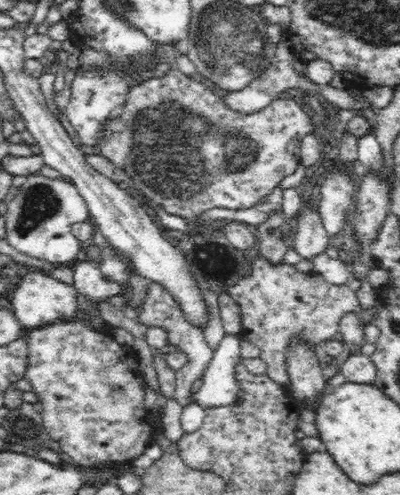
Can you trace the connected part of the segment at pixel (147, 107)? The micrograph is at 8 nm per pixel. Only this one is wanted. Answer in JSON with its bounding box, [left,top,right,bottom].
[102,68,314,234]

